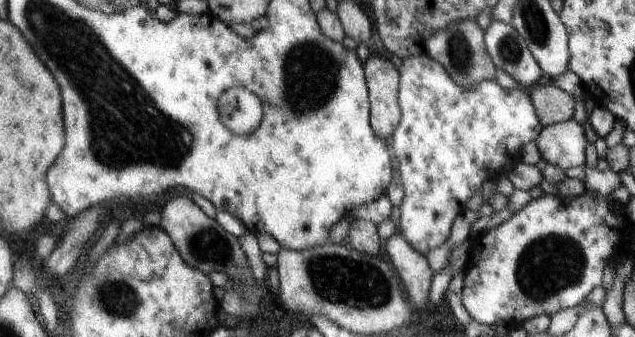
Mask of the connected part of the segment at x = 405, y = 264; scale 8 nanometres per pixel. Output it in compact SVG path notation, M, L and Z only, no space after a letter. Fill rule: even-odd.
M397 232L386 239L385 252L393 262L397 275L401 278L407 296L417 310L427 310L433 271L426 256L409 246L409 242Z

